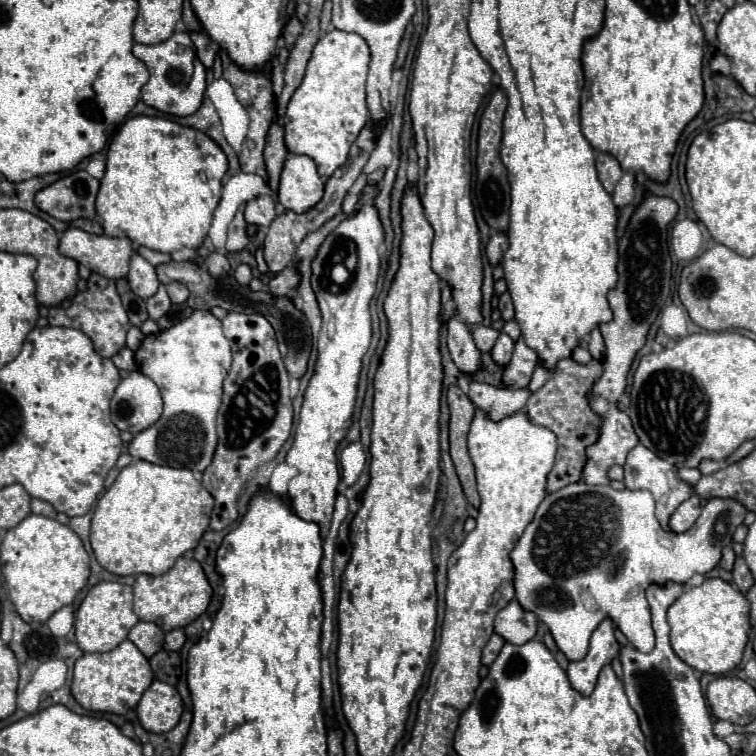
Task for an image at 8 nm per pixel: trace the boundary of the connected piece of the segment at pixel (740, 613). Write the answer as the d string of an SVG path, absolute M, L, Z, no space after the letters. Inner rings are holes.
M706 579L700 587L690 587L690 591L684 591L668 609L670 643L674 653L700 673L724 675L732 671L742 661L748 641L748 611L748 599L722 579Z

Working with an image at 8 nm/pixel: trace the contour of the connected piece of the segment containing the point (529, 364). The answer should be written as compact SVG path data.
M520 337L520 341L518 341L516 347L514 347L514 353L512 353L510 363L504 367L502 383L504 383L506 387L512 387L512 389L528 387L536 363L538 363L536 353L534 353L532 349L528 349L526 343L524 343L524 339Z

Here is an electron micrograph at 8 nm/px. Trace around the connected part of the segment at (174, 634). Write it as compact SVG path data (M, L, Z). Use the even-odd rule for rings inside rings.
M174 629L174 631L166 633L164 649L168 649L168 651L180 651L182 645L184 645L184 631L182 629Z

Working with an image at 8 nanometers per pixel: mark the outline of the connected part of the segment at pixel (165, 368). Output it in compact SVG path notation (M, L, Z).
M194 311L170 329L144 337L136 351L138 371L150 377L164 399L162 417L140 431L128 451L134 459L204 471L214 457L218 435L216 415L222 405L222 383L232 365L230 343L222 333L222 323L210 311Z

